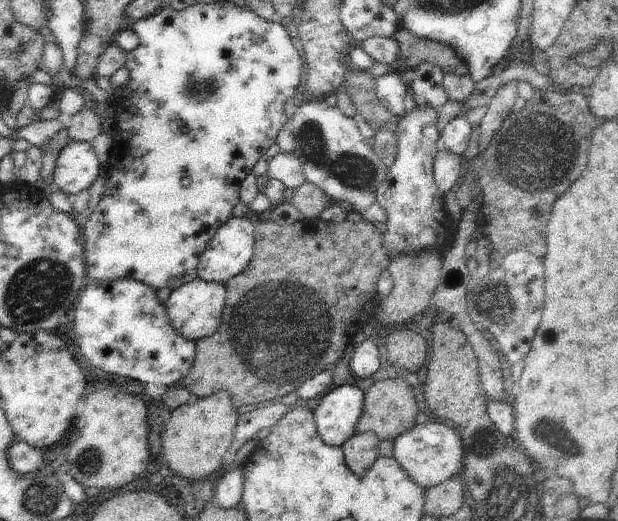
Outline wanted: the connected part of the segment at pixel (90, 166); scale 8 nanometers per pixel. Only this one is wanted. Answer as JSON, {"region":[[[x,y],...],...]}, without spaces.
{"region":[[[70,142],[58,155],[53,181],[64,194],[79,194],[89,189],[101,168],[91,143]]]}

